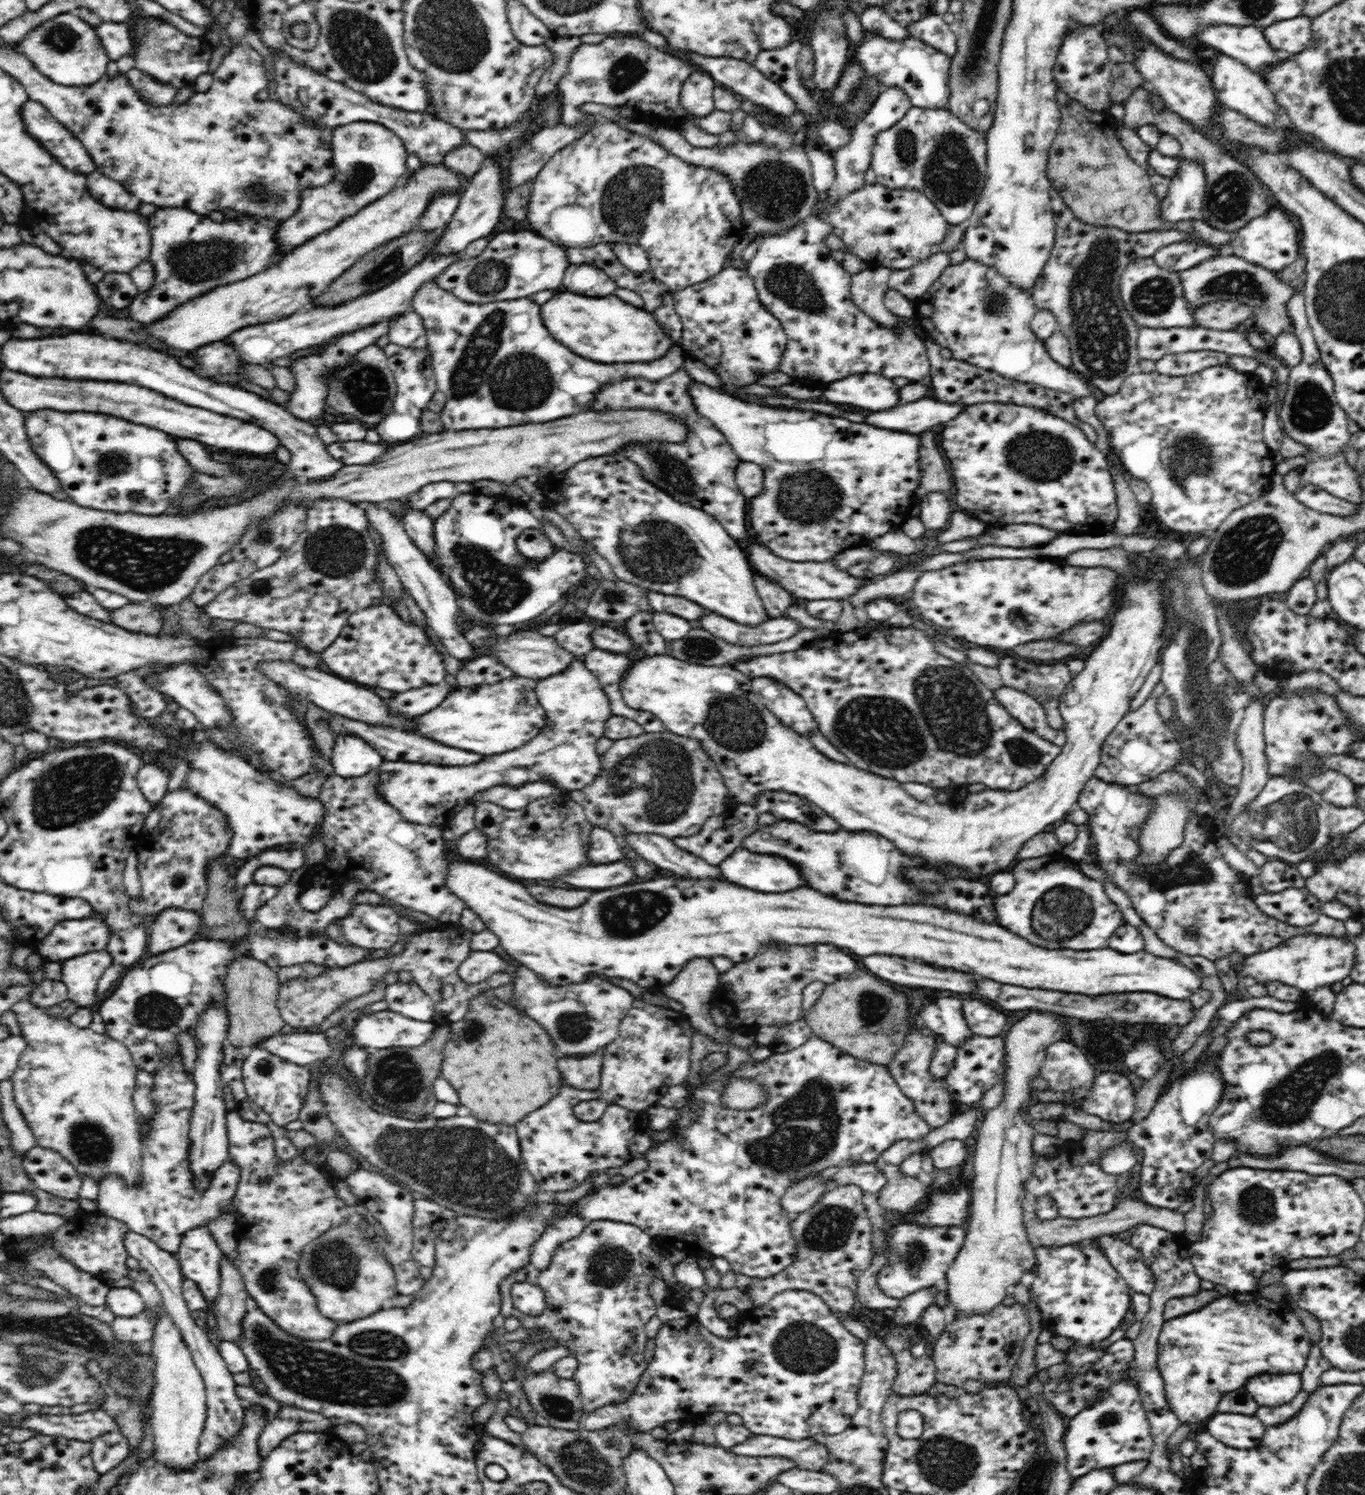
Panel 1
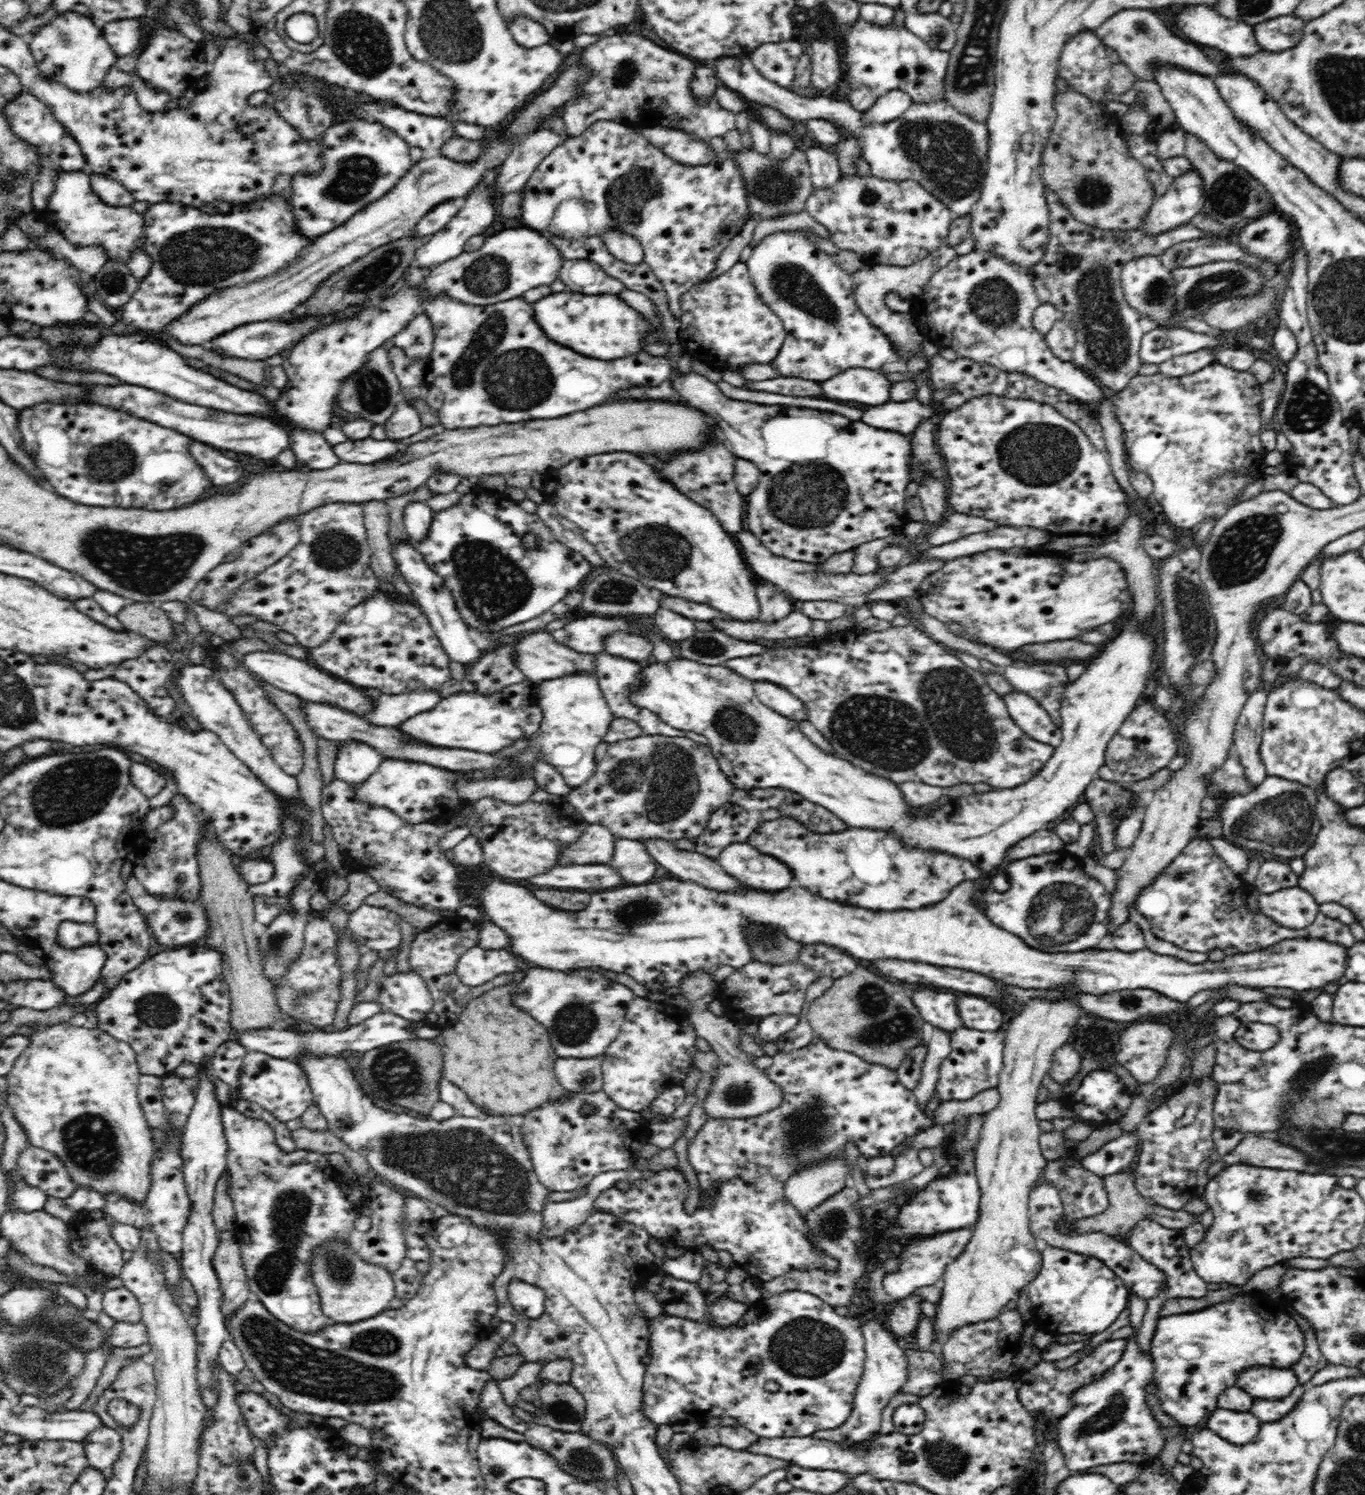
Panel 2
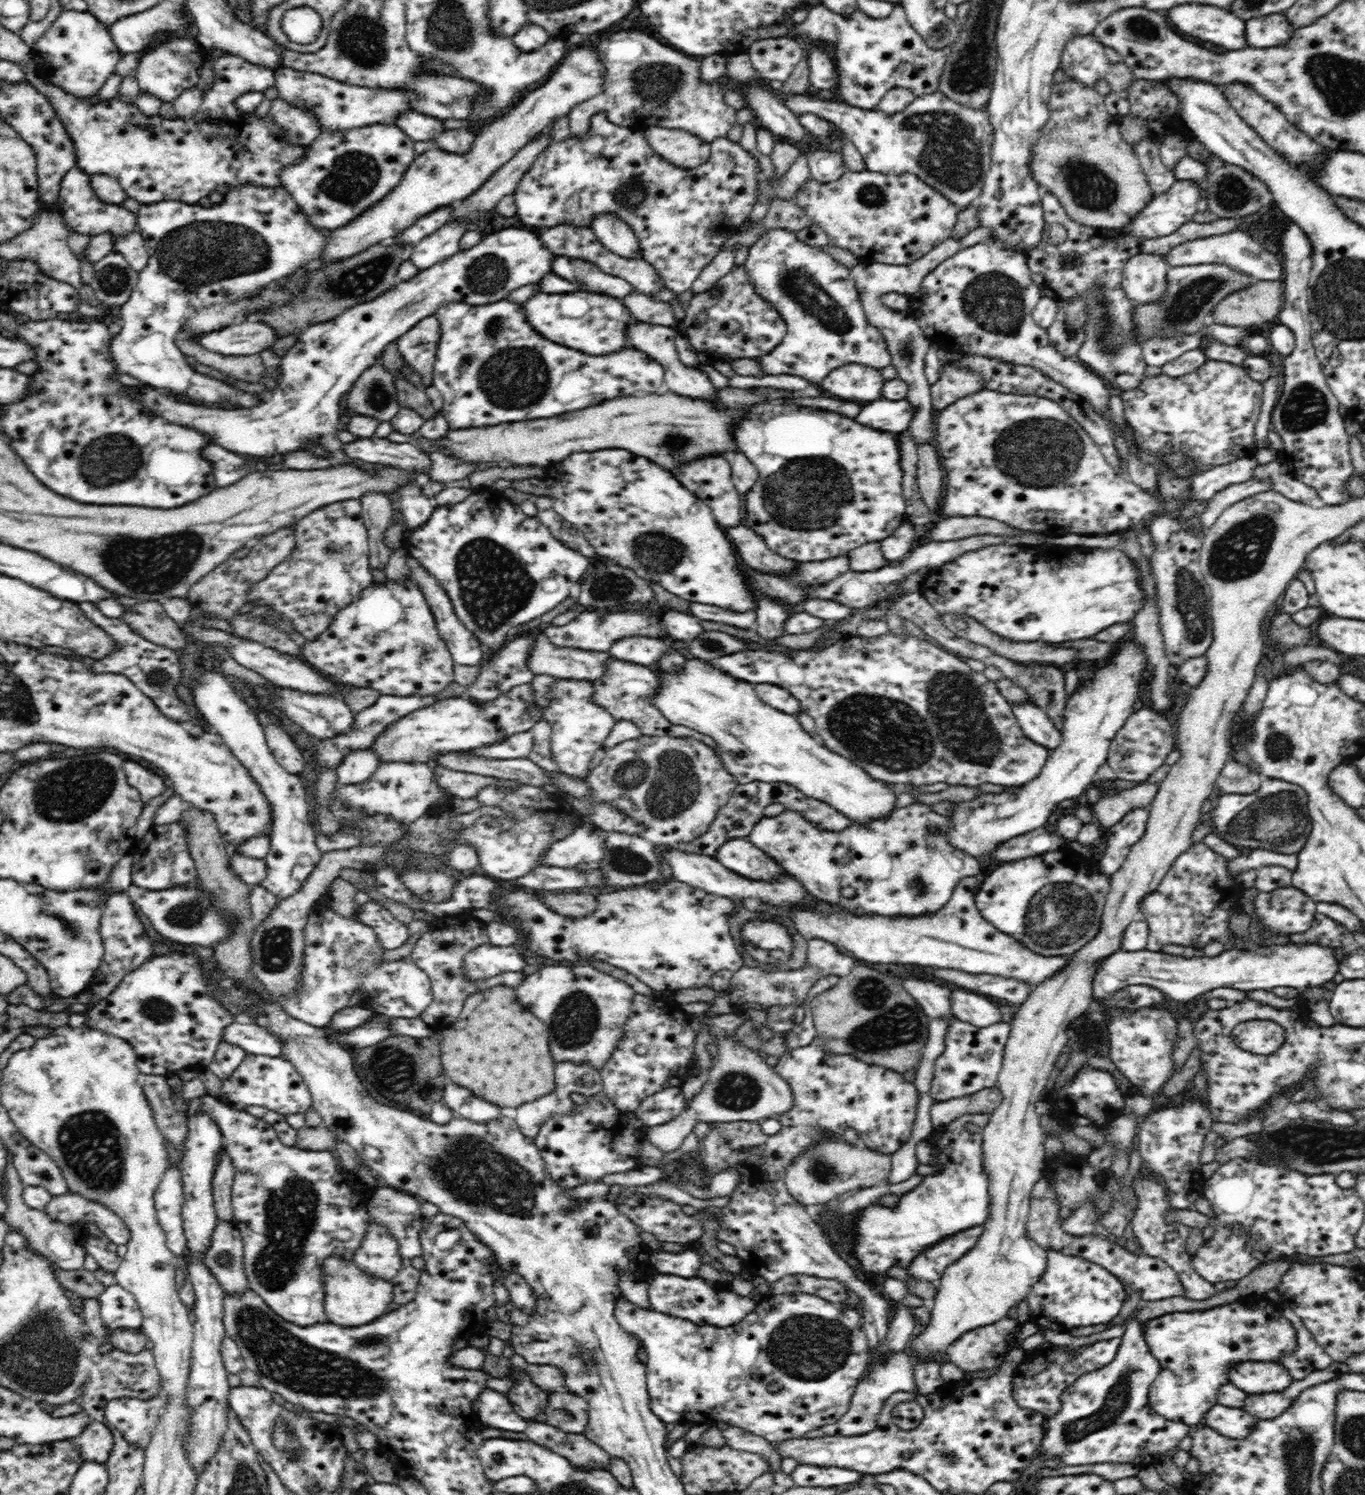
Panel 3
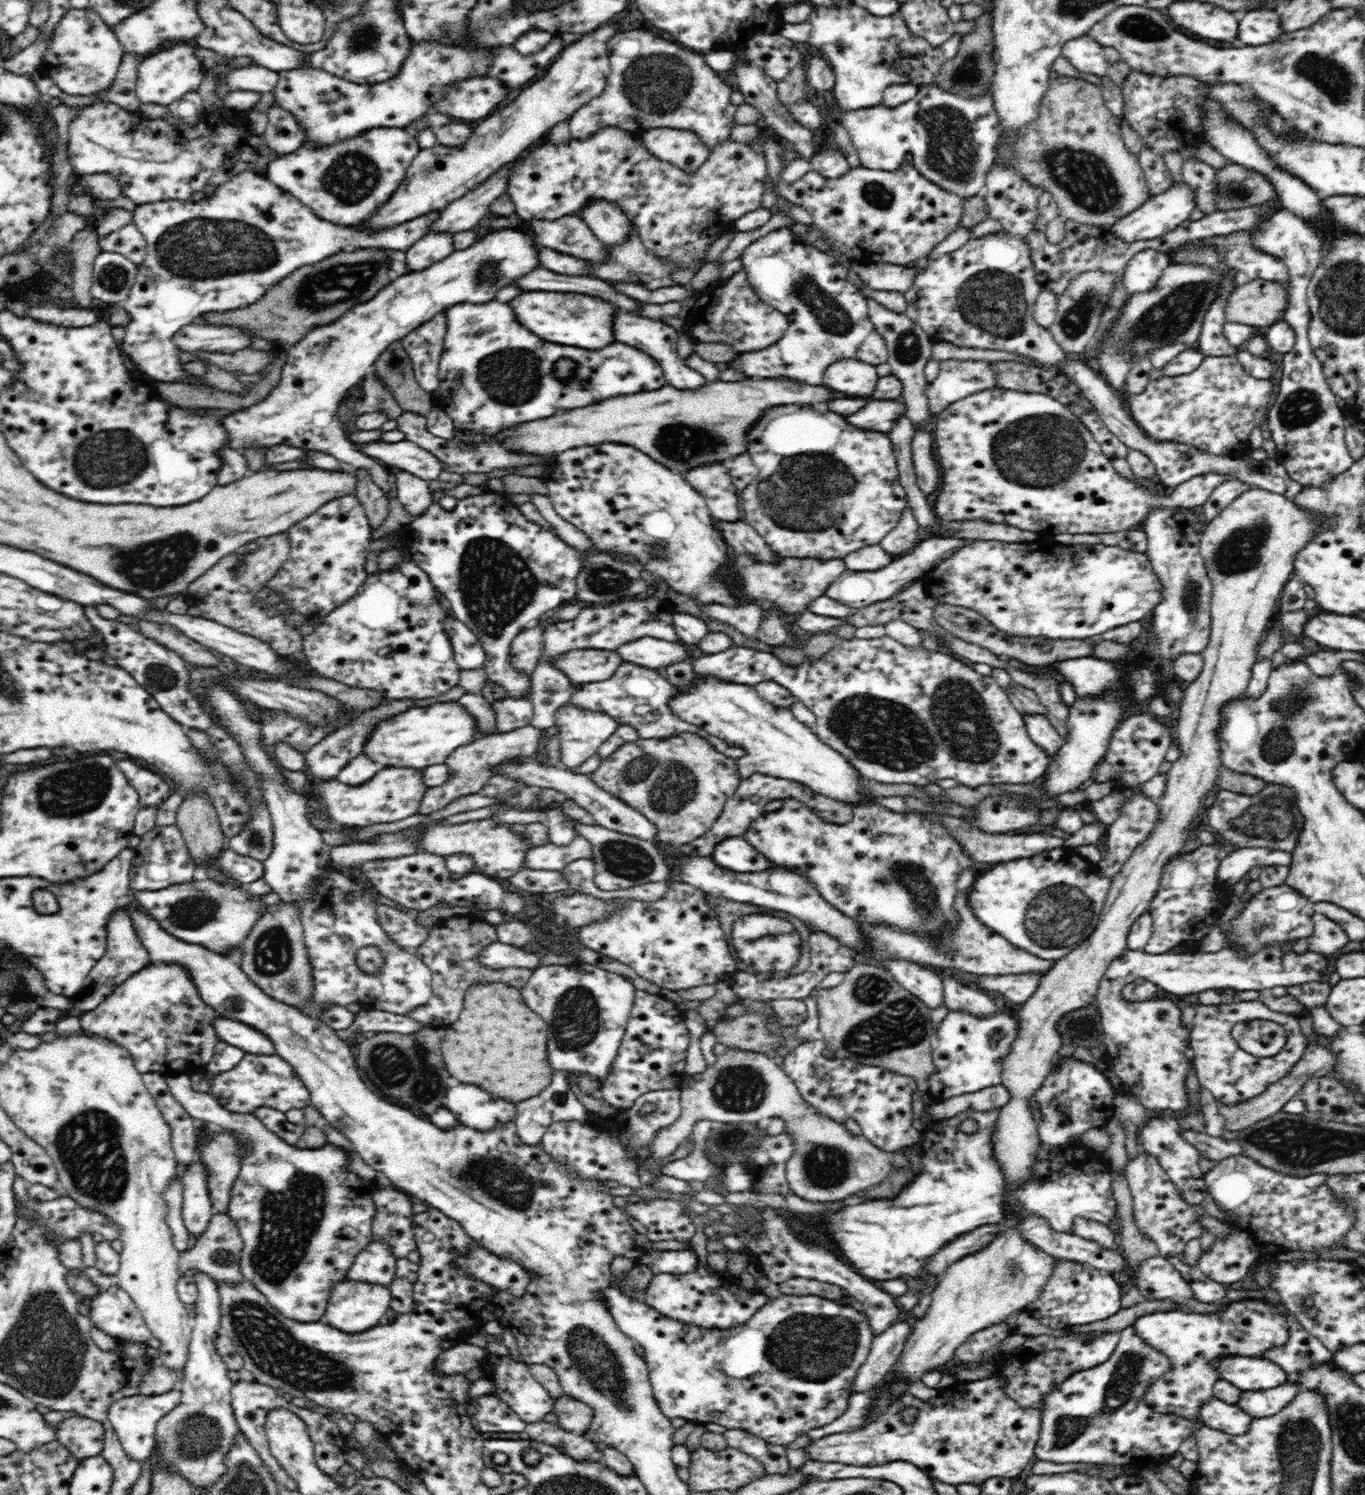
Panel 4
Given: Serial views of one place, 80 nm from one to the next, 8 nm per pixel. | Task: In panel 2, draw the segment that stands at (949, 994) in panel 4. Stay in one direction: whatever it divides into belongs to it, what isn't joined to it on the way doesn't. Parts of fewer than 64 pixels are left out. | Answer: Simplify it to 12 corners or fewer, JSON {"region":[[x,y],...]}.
{"region":[[959,994],[960,1018],[970,1030],[998,1032],[1008,1018],[984,997]]}

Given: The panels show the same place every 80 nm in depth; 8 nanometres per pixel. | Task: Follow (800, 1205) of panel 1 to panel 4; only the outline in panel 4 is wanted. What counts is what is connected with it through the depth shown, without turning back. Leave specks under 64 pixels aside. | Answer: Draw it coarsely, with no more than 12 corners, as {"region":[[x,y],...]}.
{"region":[[728,1048],[656,1132],[782,1118],[790,1192],[832,1202],[880,1185],[890,1156],[810,1107],[772,1058]]}

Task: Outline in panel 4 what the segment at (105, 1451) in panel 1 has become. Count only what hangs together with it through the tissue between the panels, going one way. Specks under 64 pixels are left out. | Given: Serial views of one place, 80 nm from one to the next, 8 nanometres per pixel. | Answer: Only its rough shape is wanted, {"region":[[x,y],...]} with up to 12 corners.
{"region":[[76,1415],[59,1426],[57,1442],[79,1460],[104,1452],[100,1422]]}

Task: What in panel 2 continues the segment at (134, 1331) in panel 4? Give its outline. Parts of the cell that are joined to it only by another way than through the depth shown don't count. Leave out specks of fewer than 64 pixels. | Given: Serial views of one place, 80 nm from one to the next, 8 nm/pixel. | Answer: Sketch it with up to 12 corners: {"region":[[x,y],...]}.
{"region":[[124,1286],[103,1294],[103,1310],[122,1322],[138,1322],[140,1301]]}

